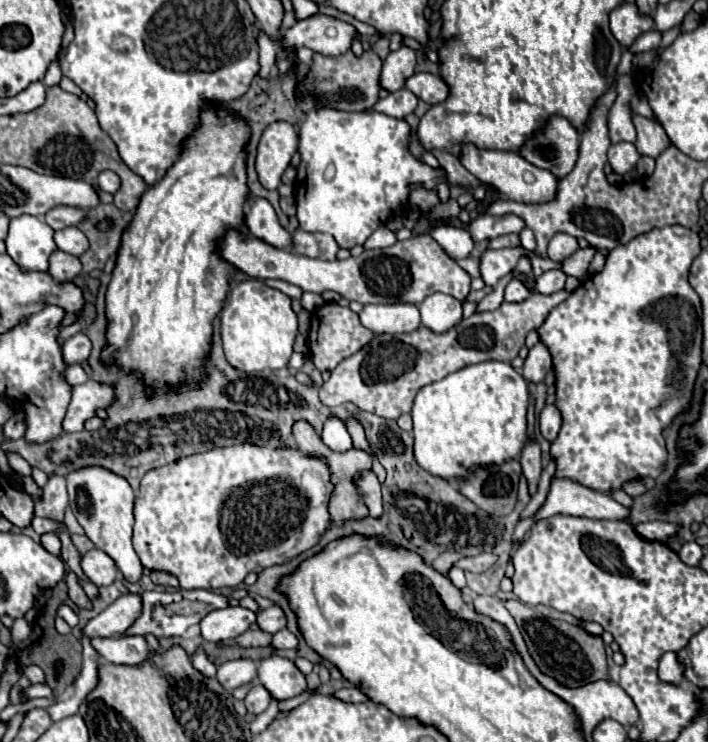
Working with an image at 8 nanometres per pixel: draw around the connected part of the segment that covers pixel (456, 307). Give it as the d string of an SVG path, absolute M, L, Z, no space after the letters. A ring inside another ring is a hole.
M442 292L428 296L424 302L418 304L418 310L422 326L432 330L434 334L442 334L462 320L462 304Z

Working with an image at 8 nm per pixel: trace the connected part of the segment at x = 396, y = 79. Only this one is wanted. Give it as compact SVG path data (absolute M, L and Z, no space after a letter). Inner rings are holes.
M402 46L400 50L390 52L388 58L384 60L380 86L386 88L388 92L404 88L404 80L414 74L414 66L416 66L416 52L412 48Z

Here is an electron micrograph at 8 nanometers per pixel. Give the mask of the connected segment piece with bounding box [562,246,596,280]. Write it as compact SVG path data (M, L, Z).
M588 246L588 248L580 248L576 250L568 260L562 262L562 270L568 274L568 276L574 276L574 278L584 278L588 274L588 266L592 262L596 254L596 248Z

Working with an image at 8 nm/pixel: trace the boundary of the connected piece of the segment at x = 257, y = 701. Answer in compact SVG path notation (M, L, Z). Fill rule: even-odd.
M256 684L256 686L252 686L252 688L250 688L250 692L246 694L244 704L246 704L248 712L256 716L256 714L262 714L262 712L268 708L270 700L272 700L272 698L268 696L268 690L266 690L264 686Z

